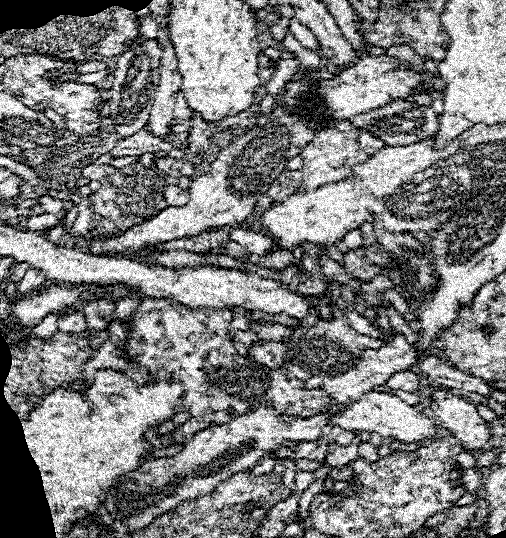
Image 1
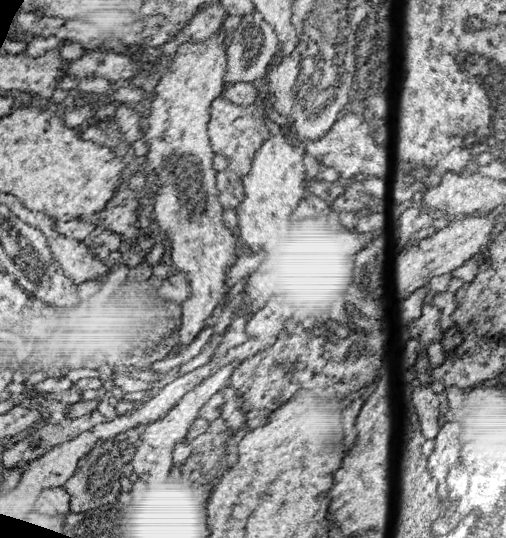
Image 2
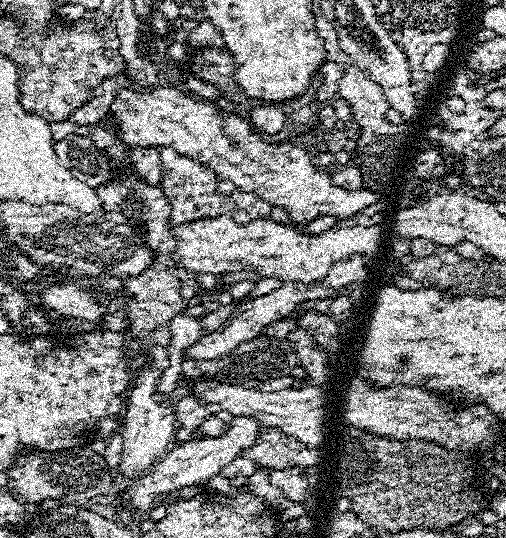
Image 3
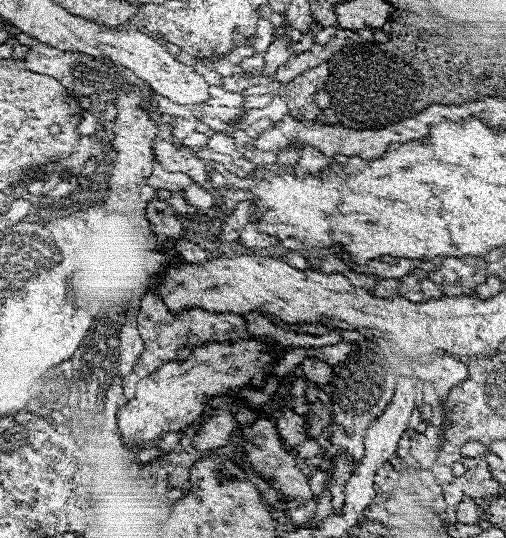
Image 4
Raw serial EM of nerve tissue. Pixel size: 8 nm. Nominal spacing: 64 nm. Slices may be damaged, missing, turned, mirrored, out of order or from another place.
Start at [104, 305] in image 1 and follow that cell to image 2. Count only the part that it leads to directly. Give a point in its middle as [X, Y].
[208, 412]

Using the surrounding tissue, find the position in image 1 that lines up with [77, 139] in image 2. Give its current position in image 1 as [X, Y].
[253, 54]

